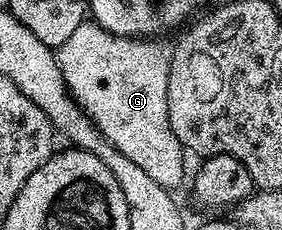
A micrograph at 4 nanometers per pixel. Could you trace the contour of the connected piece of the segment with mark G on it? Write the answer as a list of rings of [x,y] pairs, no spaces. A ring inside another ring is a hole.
[[[83,22],[76,26],[72,38],[64,42],[64,46],[56,49],[58,65],[66,83],[79,108],[86,117],[100,130],[102,137],[109,144],[130,158],[153,178],[160,186],[173,189],[174,184],[182,180],[182,143],[172,134],[172,126],[168,122],[168,70],[170,69],[170,52],[164,45],[158,44],[154,38],[135,38],[132,36],[117,36],[105,32],[100,25],[93,22]]]

